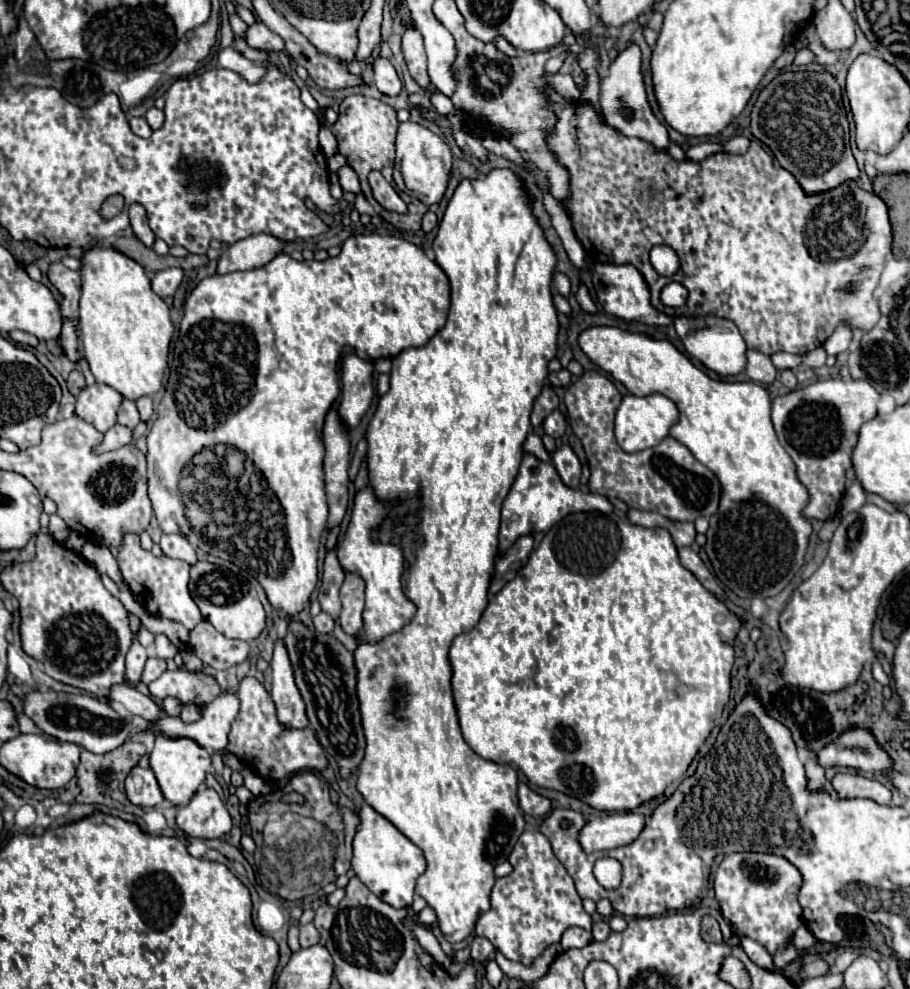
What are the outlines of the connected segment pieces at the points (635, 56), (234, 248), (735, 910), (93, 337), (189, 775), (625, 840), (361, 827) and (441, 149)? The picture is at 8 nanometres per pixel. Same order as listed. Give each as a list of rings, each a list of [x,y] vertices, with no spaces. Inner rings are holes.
[[[628,44],[624,52],[620,52],[618,58],[612,62],[608,76],[602,78],[600,104],[602,104],[604,120],[608,126],[612,126],[624,136],[634,136],[638,140],[644,140],[652,144],[656,150],[668,150],[670,138],[668,138],[666,126],[652,114],[648,98],[646,98],[644,80],[640,74],[640,50],[636,44]]]
[[[258,234],[258,236],[238,240],[220,256],[216,274],[228,274],[236,270],[252,270],[264,266],[276,254],[280,254],[282,248],[284,244],[268,234]]]
[[[762,852],[728,854],[714,876],[714,892],[722,916],[736,924],[744,936],[760,942],[772,956],[782,952],[794,932],[804,924],[802,906],[798,902],[800,886],[802,874],[794,864],[786,862],[786,858],[778,854]]]
[[[92,248],[82,258],[82,296],[80,296],[80,330],[86,362],[94,378],[102,384],[108,384],[120,392],[126,400],[138,400],[142,396],[154,396],[162,388],[164,370],[168,366],[170,340],[174,326],[170,320],[170,310],[164,300],[152,292],[150,278],[146,270],[136,264],[132,258],[116,252],[114,248]]]
[[[162,734],[156,736],[156,746],[150,752],[150,768],[156,774],[162,796],[168,802],[176,804],[178,808],[182,808],[182,806],[186,806],[186,802],[190,802],[190,798],[196,794],[198,786],[206,780],[210,766],[212,766],[212,762],[210,762],[208,752],[202,746],[198,746],[196,742],[192,742],[188,738],[170,740]]]
[[[636,812],[600,814],[590,818],[578,834],[578,842],[586,852],[612,850],[630,844],[644,828],[644,816]]]
[[[366,802],[358,812],[360,824],[356,828],[356,836],[352,842],[352,870],[366,884],[366,888],[376,894],[380,900],[388,902],[394,908],[408,908],[414,898],[414,886],[418,876],[426,870],[426,860],[422,850],[412,844],[390,820],[378,814]]]
[[[408,122],[398,126],[396,154],[400,156],[400,168],[402,168],[402,178],[406,182],[406,188],[412,192],[418,192],[420,194],[418,200],[424,202],[426,206],[438,204],[448,186],[448,176],[452,168],[452,152],[448,144],[426,126]]]

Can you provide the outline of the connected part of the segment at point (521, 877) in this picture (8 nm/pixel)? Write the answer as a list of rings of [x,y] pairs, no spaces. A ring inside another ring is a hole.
[[[524,830],[508,862],[514,866],[512,874],[496,878],[490,898],[492,908],[482,914],[476,924],[476,934],[488,938],[508,960],[530,966],[532,960],[550,944],[560,942],[560,936],[566,928],[592,928],[592,918],[582,906],[574,880],[558,862],[548,838],[540,830]]]

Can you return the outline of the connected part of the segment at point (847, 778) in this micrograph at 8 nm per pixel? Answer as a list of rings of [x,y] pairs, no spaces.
[[[836,774],[832,786],[838,798],[870,798],[878,804],[890,804],[890,790],[874,780],[856,774]]]

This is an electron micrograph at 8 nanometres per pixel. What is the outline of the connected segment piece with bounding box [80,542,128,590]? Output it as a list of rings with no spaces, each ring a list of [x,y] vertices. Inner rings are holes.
[[[86,542],[80,554],[82,554],[82,558],[84,558],[88,564],[92,564],[98,572],[108,574],[108,576],[118,584],[120,590],[128,590],[128,586],[126,586],[126,582],[124,582],[124,578],[122,578],[122,574],[120,574],[118,562],[116,562],[116,558],[110,554],[110,550],[108,550],[106,546],[98,546],[96,542]]]

